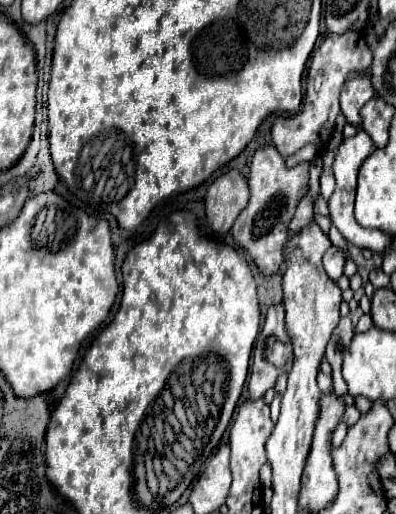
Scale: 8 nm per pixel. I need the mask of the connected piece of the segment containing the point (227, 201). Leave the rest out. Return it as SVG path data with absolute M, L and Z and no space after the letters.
M230 170L218 176L206 192L206 216L214 232L228 232L234 218L246 208L250 200L250 188L246 178L238 170Z

